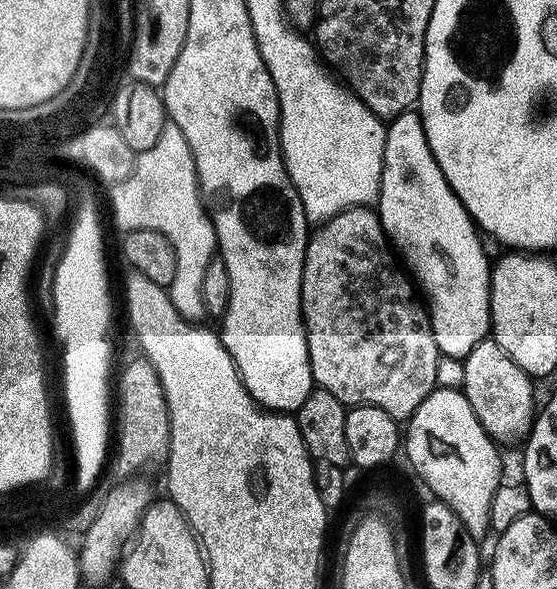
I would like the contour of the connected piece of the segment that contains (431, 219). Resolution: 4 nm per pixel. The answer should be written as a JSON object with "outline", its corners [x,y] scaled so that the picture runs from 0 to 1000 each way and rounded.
{"outline":[[[749,188],[711,195],[693,212],[686,309],[675,360],[686,374],[686,390],[693,394],[702,418],[768,513],[772,553],[788,601],[835,610],[858,582],[874,577],[880,565],[883,443],[873,438],[873,423],[864,409],[867,404],[844,360],[826,345],[804,304],[797,304],[797,290],[790,290],[790,277],[783,277],[783,263],[776,263],[776,250],[768,250],[768,236],[761,229],[758,195]]]}

